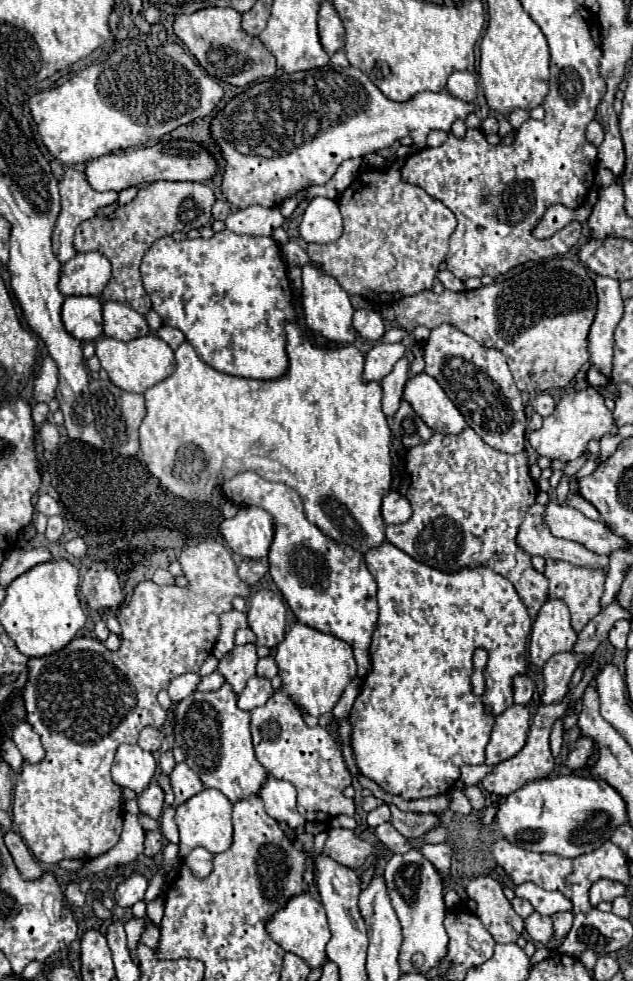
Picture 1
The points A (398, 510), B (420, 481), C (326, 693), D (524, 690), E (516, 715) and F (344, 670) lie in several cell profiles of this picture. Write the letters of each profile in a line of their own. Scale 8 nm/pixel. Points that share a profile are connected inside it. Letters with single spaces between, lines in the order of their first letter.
A
B
C F
D
E

